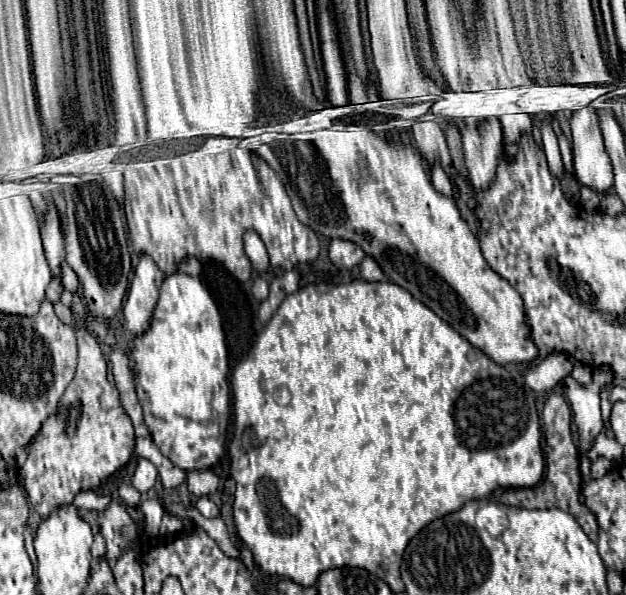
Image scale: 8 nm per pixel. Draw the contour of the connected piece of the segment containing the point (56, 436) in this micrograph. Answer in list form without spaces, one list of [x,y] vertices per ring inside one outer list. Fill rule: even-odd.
[[[56,303],[58,319],[76,329],[78,369],[58,403],[58,413],[50,415],[34,439],[28,443],[28,459],[20,467],[20,479],[28,491],[28,501],[48,517],[56,505],[72,503],[80,491],[98,489],[98,485],[122,469],[134,454],[135,432],[128,415],[118,405],[118,391],[108,381],[108,367],[100,343],[86,325],[76,325],[70,307]]]

